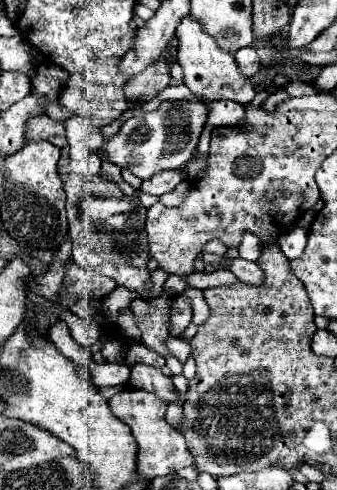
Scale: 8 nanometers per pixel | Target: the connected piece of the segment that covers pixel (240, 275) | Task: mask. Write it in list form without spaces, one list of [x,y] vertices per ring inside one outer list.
[[[237,257],[237,259],[229,259],[225,265],[227,269],[231,269],[231,273],[235,273],[237,279],[245,283],[261,283],[261,269],[253,261]]]

